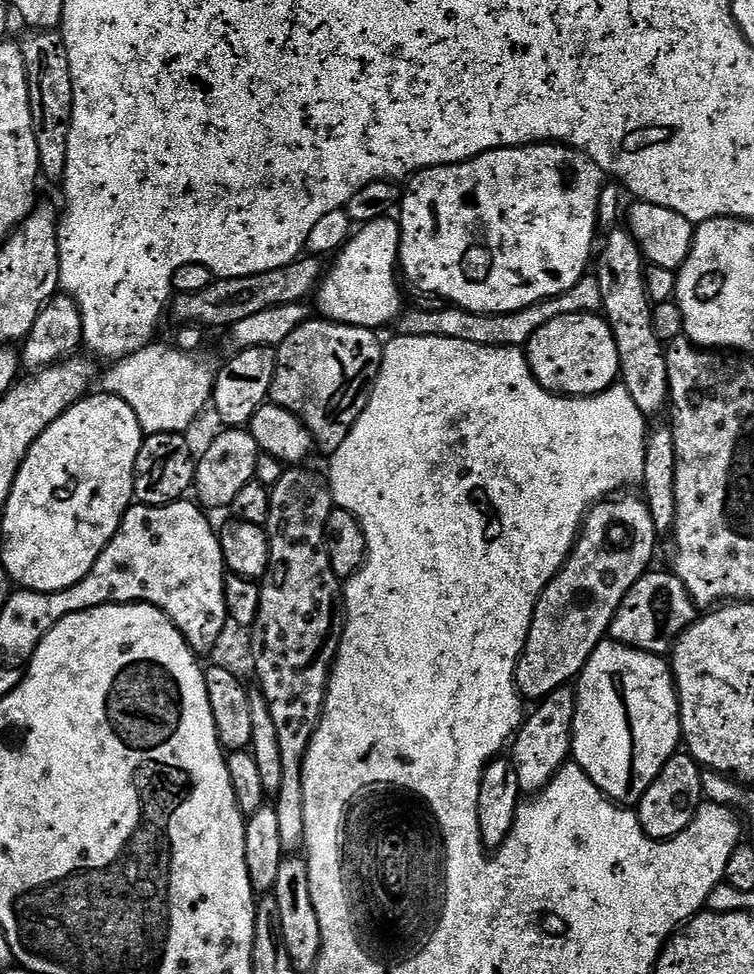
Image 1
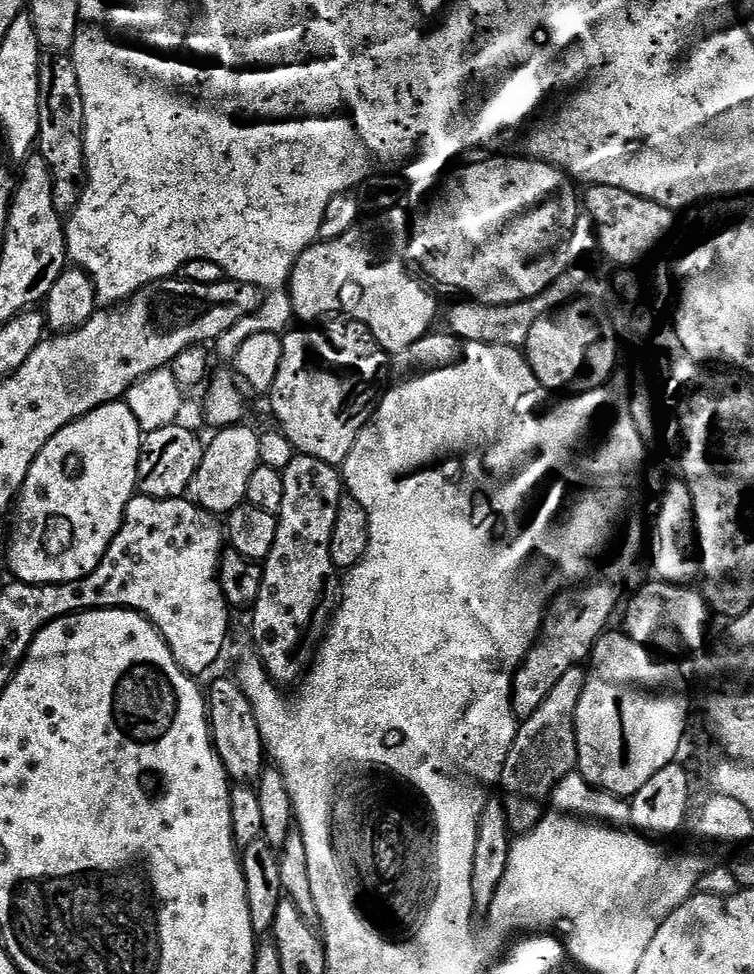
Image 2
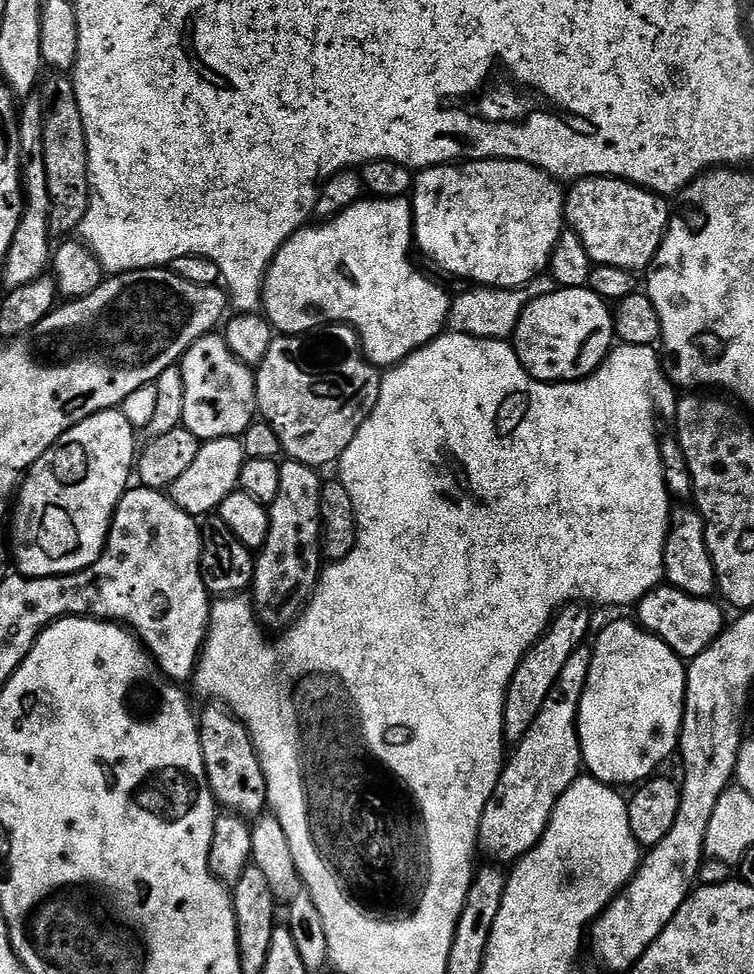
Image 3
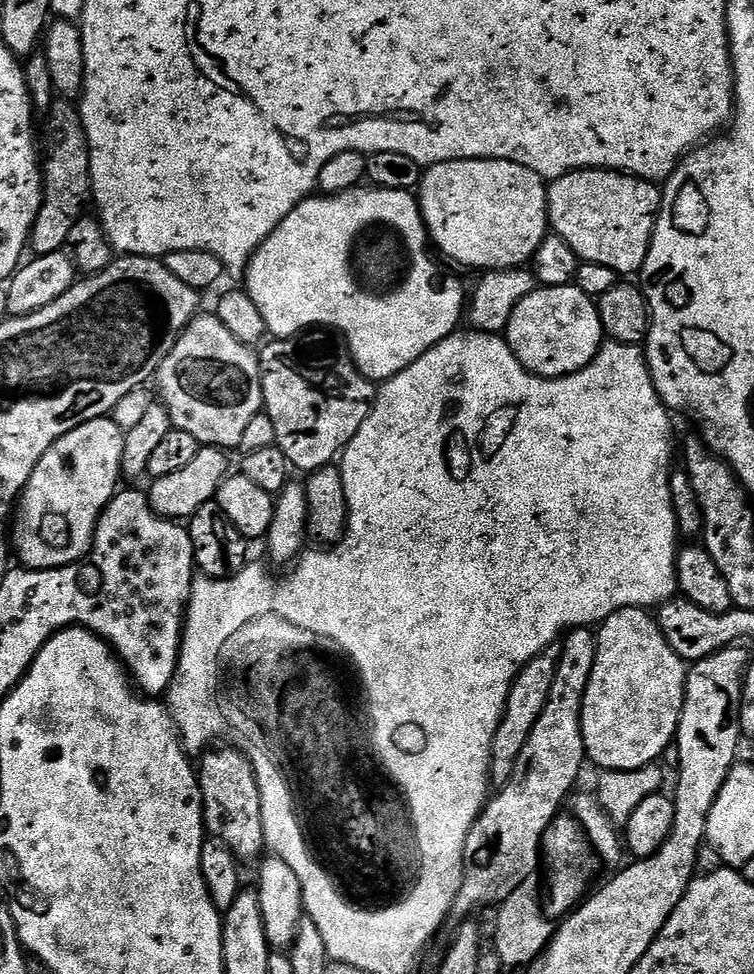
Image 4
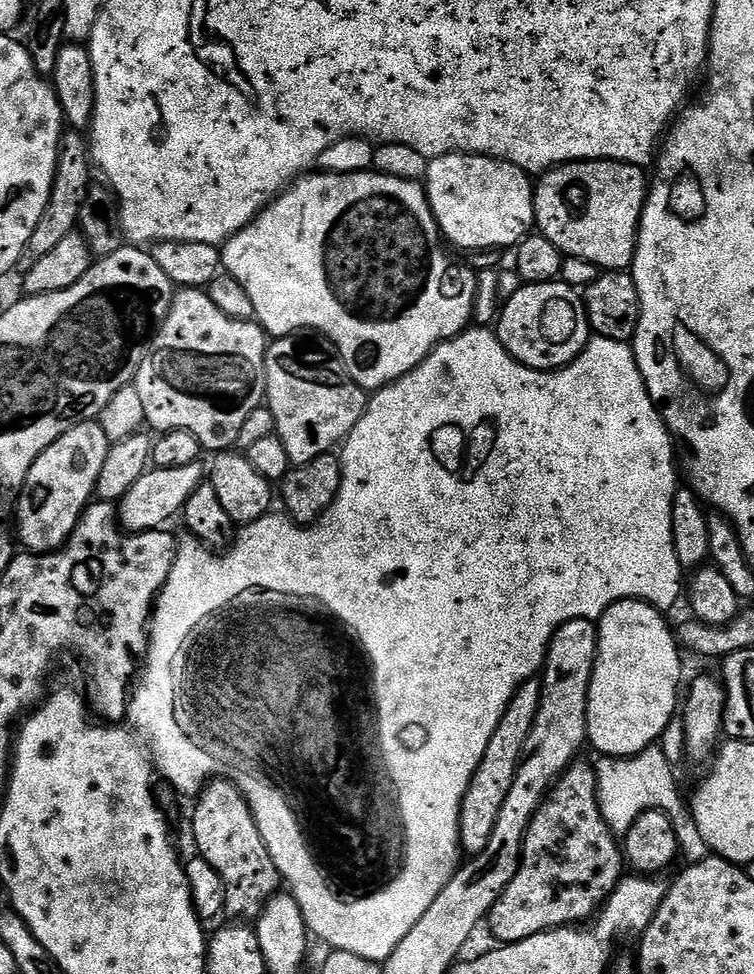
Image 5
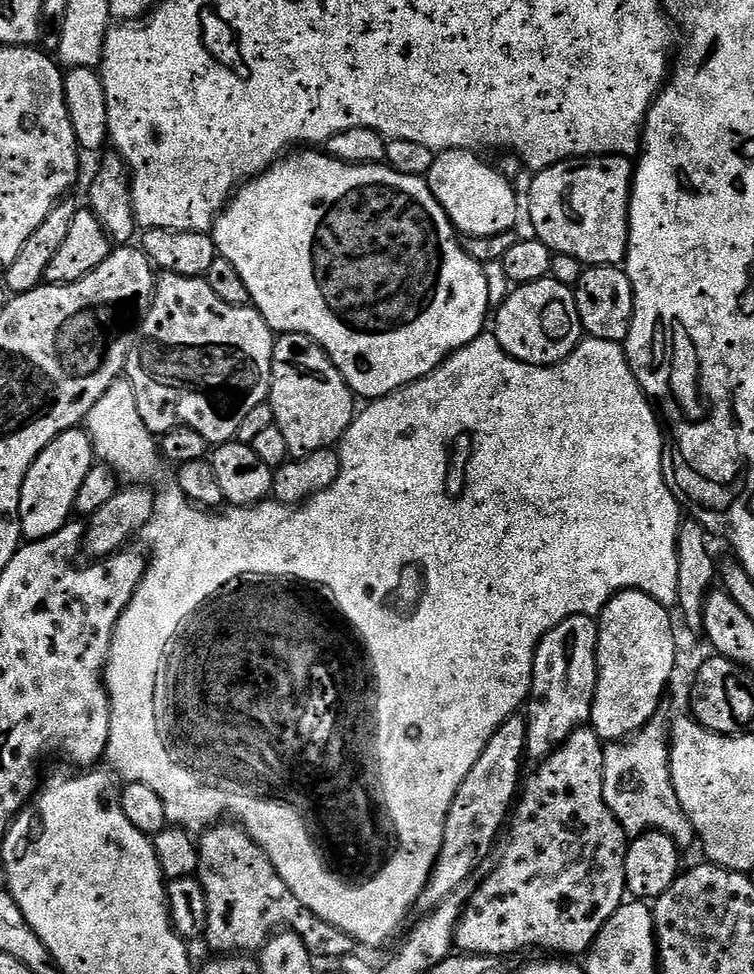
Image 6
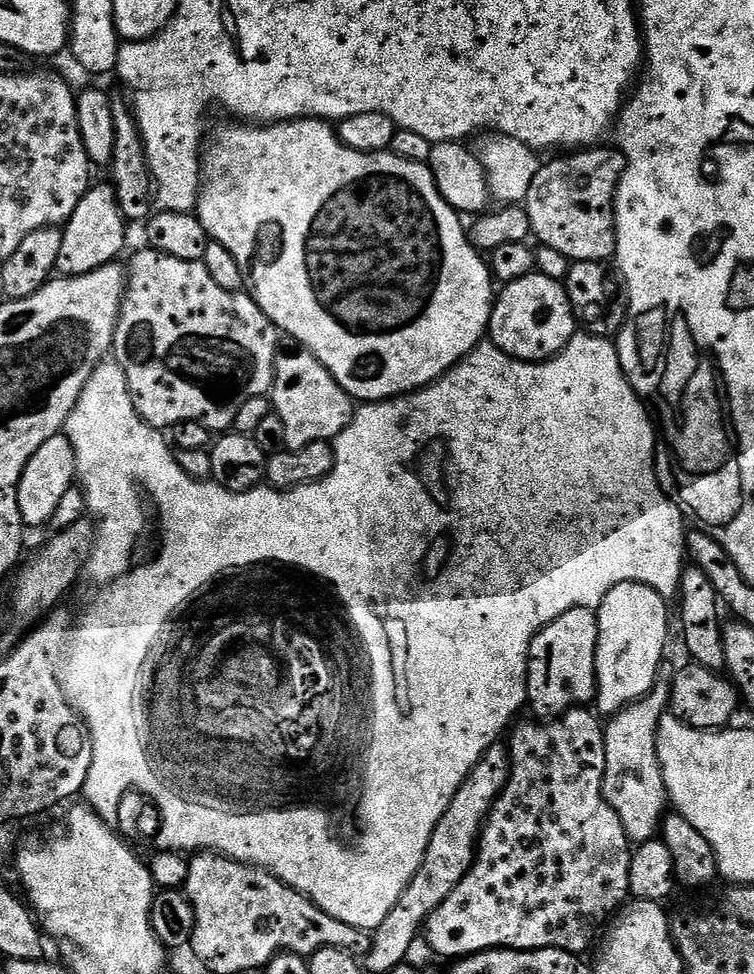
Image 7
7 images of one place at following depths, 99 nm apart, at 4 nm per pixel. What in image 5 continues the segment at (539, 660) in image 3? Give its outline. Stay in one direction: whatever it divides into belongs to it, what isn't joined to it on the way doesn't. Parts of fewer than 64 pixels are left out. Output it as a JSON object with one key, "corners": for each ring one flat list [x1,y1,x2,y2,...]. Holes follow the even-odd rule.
{"corners":[[533,678,525,682,514,698,510,698,510,706,506,706,506,714,502,714,502,722,498,722,498,730,494,730,494,738,490,738,490,746,486,746,486,754,482,754,482,762,478,762,478,770,460,807,460,842,469,857,482,854,482,850,486,850,486,842,490,842,490,834,494,834,502,802,506,802,506,794,510,794,510,786,514,786,514,774,518,774,524,743,526,738,530,738,530,730,534,730,534,718,538,718,541,702,541,681]]}

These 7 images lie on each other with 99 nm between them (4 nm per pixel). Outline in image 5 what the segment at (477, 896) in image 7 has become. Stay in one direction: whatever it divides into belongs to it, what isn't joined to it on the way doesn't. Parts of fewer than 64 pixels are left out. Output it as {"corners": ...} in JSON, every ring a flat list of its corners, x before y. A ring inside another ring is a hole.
{"corners":[[573,763,565,770,541,802,524,835,524,852,520,856,518,874,514,874,510,886,506,886,492,907,490,925,500,944,522,942,522,938,530,938,551,928,566,928,591,921,622,878,620,867,623,869,626,861,617,837,608,829,606,818,602,818,596,793,596,769,591,763,580,763]]}

